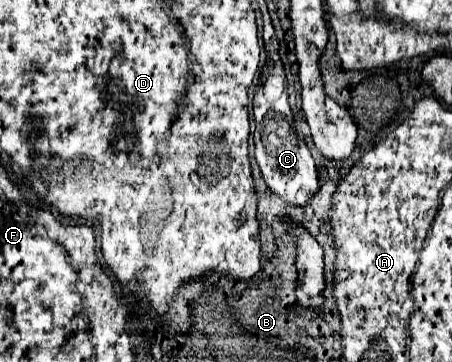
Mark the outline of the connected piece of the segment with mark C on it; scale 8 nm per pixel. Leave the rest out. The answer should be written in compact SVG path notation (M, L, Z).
M254 94L254 144L256 144L256 162L262 170L262 176L268 188L286 200L292 206L304 206L318 190L318 174L314 158L304 142L304 136L294 130L292 110L288 106L288 94L282 94L280 100L268 102L264 94Z

